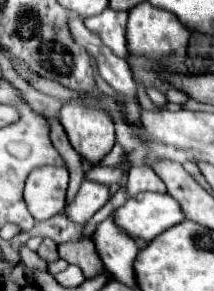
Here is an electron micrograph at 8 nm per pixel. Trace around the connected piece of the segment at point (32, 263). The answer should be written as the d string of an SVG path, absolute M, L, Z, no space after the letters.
M27 246L20 250L22 263L31 271L47 272L47 262L43 261L36 252L31 251Z

